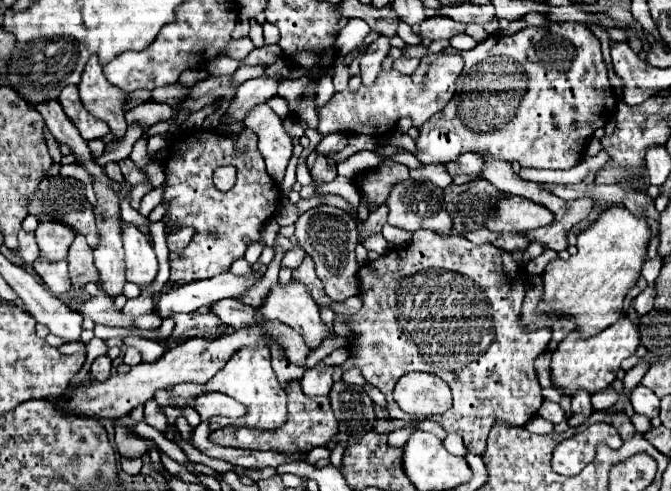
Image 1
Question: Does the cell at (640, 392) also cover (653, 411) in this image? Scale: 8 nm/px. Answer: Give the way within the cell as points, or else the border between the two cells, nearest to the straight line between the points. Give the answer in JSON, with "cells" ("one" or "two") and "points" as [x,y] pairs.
{"cells":"one","points":[[644,403]]}

